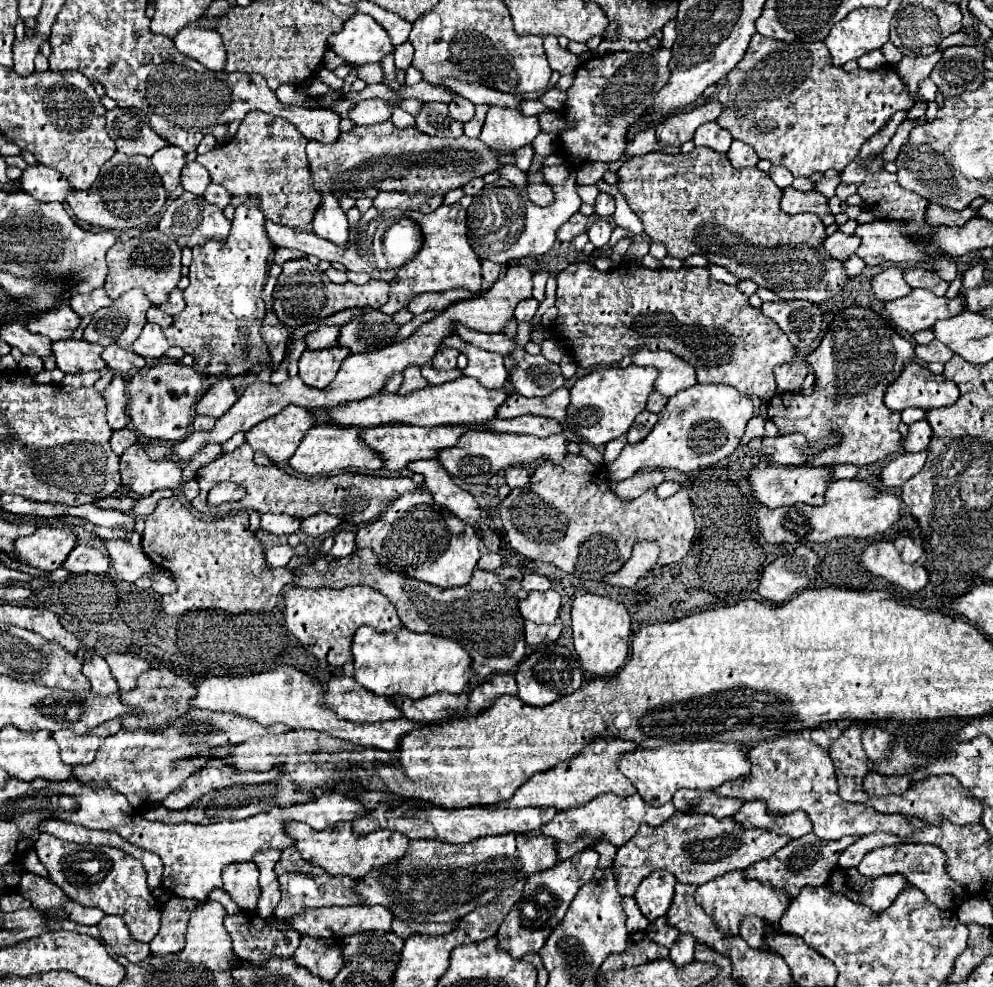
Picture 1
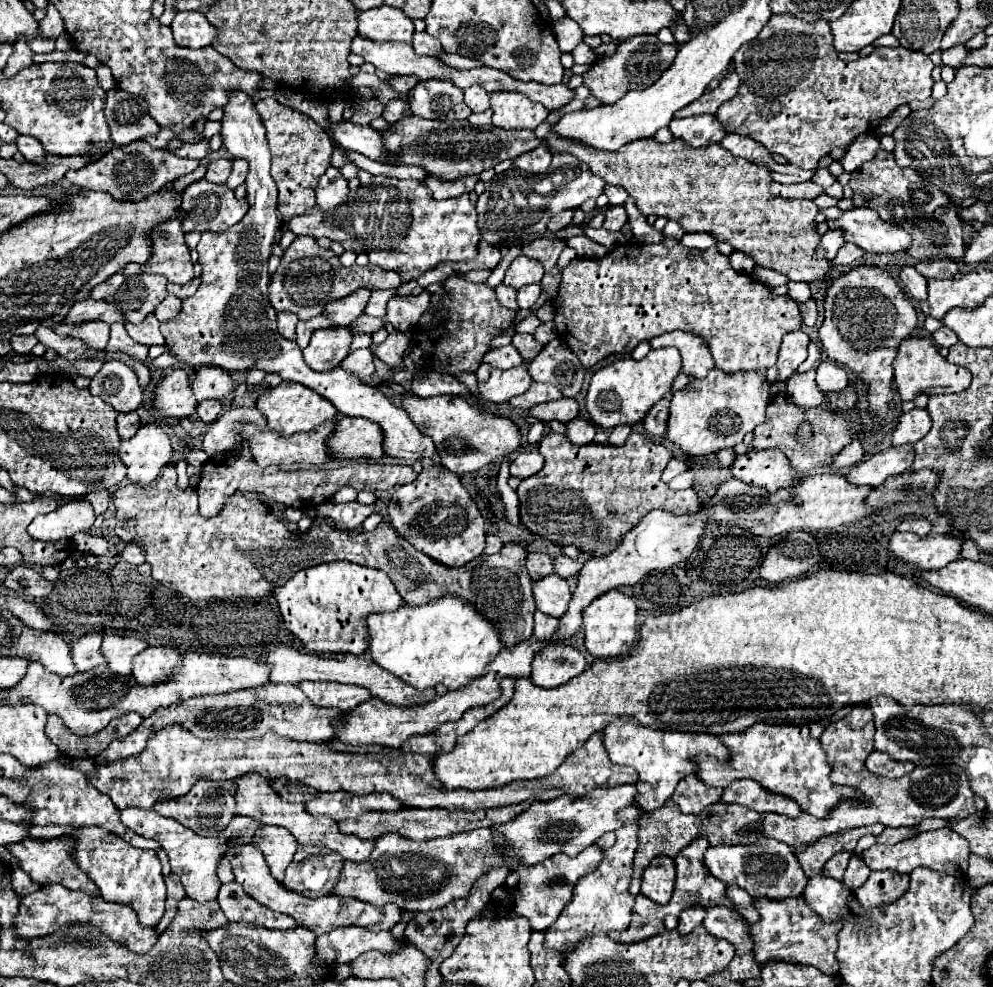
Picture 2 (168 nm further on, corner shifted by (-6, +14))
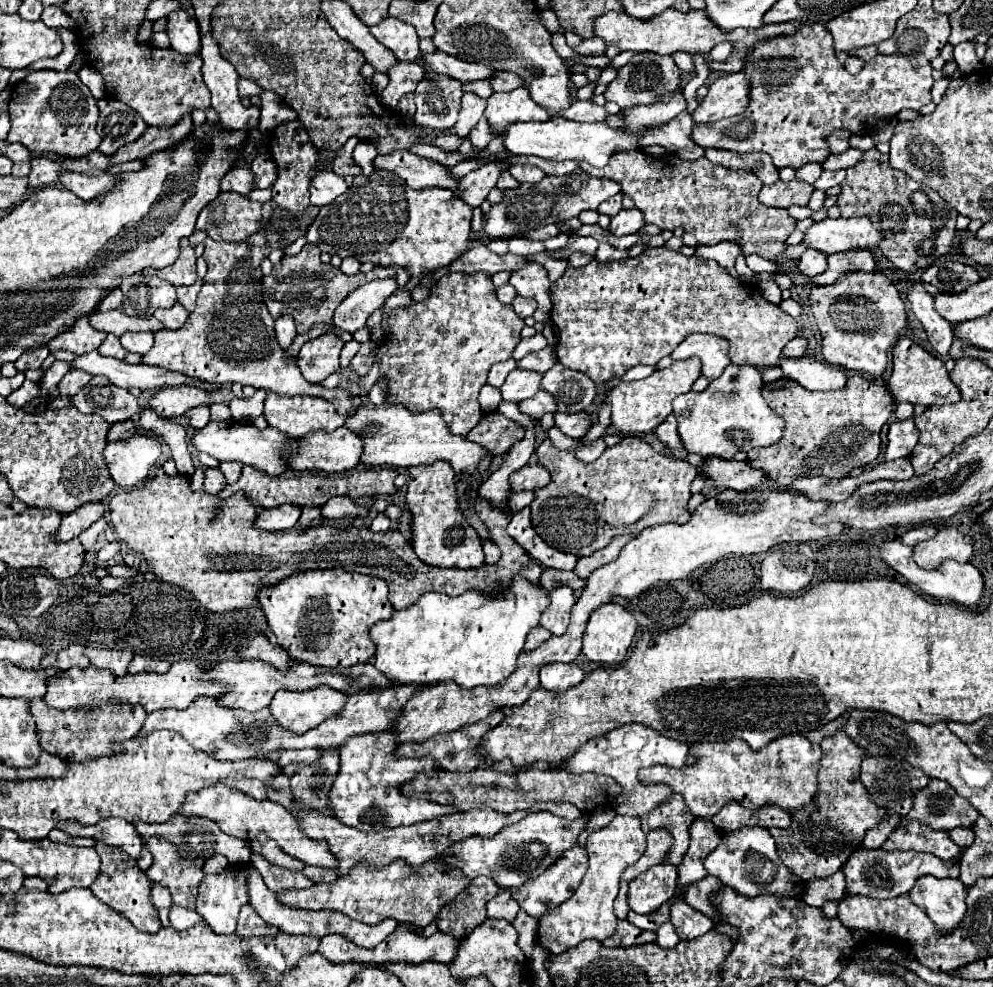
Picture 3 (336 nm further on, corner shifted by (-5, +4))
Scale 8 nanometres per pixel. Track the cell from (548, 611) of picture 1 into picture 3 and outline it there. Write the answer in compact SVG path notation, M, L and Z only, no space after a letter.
M555 587L549 593L549 605L547 609L541 613L541 627L549 629L553 635L561 635L565 633L567 625L569 625L569 611L571 605L575 603L575 595L573 589L569 587Z

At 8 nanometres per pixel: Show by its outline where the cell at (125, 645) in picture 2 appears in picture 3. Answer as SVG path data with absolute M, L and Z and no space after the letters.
M87 647L85 655L89 657L91 665L95 665L97 669L107 669L113 675L125 675L127 665L131 663L135 653L129 651L129 649L117 651L117 649L93 649L93 647Z

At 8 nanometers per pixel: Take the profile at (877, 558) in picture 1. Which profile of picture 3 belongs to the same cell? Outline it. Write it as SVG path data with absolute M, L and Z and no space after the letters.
M955 527L941 529L933 539L921 541L913 547L913 559L923 569L937 569L943 561L953 559L957 563L967 563L973 555L973 545Z

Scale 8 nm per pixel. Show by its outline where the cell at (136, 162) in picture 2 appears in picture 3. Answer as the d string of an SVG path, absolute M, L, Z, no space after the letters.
M65 171L61 175L61 183L73 191L77 197L81 199L97 199L99 195L103 193L109 193L113 191L121 181L121 175L113 175L113 173L105 173L103 177L85 177L85 175L77 175L77 173L71 173L71 171Z

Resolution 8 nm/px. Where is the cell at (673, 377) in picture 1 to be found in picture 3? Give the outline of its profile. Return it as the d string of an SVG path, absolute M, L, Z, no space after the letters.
M695 333L685 337L671 353L671 359L691 359L691 357L701 359L701 375L713 381L729 365L729 345L725 339L717 335Z

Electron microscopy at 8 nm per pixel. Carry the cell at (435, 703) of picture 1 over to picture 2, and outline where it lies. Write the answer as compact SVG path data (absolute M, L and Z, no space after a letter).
M280 645L270 653L264 653L260 657L260 663L270 665L270 675L268 679L272 683L300 683L304 679L308 681L336 681L336 683L348 683L348 685L358 685L370 691L372 697L378 697L386 703L400 705L400 707L412 707L412 705L424 705L434 699L434 689L414 689L412 685L406 685L404 681L398 681L392 673L386 673L386 669L378 669L374 661L370 661L370 653L362 655L344 655L344 659L332 659L324 655L314 655L314 653L304 653L298 649L292 649L288 645Z

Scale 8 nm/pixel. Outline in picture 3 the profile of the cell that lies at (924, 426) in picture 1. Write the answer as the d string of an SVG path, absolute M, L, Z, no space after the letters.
M913 419L895 421L889 427L889 443L885 449L885 459L899 459L909 457L913 447L919 443L919 429L915 427Z

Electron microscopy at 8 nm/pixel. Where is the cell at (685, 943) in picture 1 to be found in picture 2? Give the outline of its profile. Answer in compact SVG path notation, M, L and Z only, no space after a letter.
M694 905L690 909L684 909L680 913L680 923L678 923L678 931L682 935L688 935L696 925L700 925L704 921L704 915L706 915L706 909L702 909L702 905Z

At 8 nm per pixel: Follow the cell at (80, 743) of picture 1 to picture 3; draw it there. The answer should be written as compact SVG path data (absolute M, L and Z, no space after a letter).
M33 699L29 701L29 709L41 733L41 747L67 763L81 763L101 755L111 755L113 747L135 737L135 733L141 729L141 723L147 717L147 713L141 711L141 707L129 707L117 703L105 703L95 711L83 711L83 709L59 711L47 707L45 701L41 699Z

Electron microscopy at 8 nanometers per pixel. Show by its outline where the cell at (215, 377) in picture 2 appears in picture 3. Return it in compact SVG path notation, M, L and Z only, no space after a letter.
M181 385L181 387L159 389L149 405L161 417L181 417L189 407L197 407L197 405L209 407L211 403L213 401L209 391L193 385Z

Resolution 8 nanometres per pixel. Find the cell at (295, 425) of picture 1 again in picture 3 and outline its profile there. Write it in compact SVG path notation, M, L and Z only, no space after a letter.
M267 393L263 415L271 427L293 437L305 437L317 431L331 433L345 423L329 401L309 395L279 397Z

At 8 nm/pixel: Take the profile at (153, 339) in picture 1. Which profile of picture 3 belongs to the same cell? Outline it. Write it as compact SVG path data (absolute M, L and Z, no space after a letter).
M143 331L143 333L125 333L123 337L119 337L121 345L129 351L129 353L141 353L145 355L151 347L153 347L153 333L151 331Z

